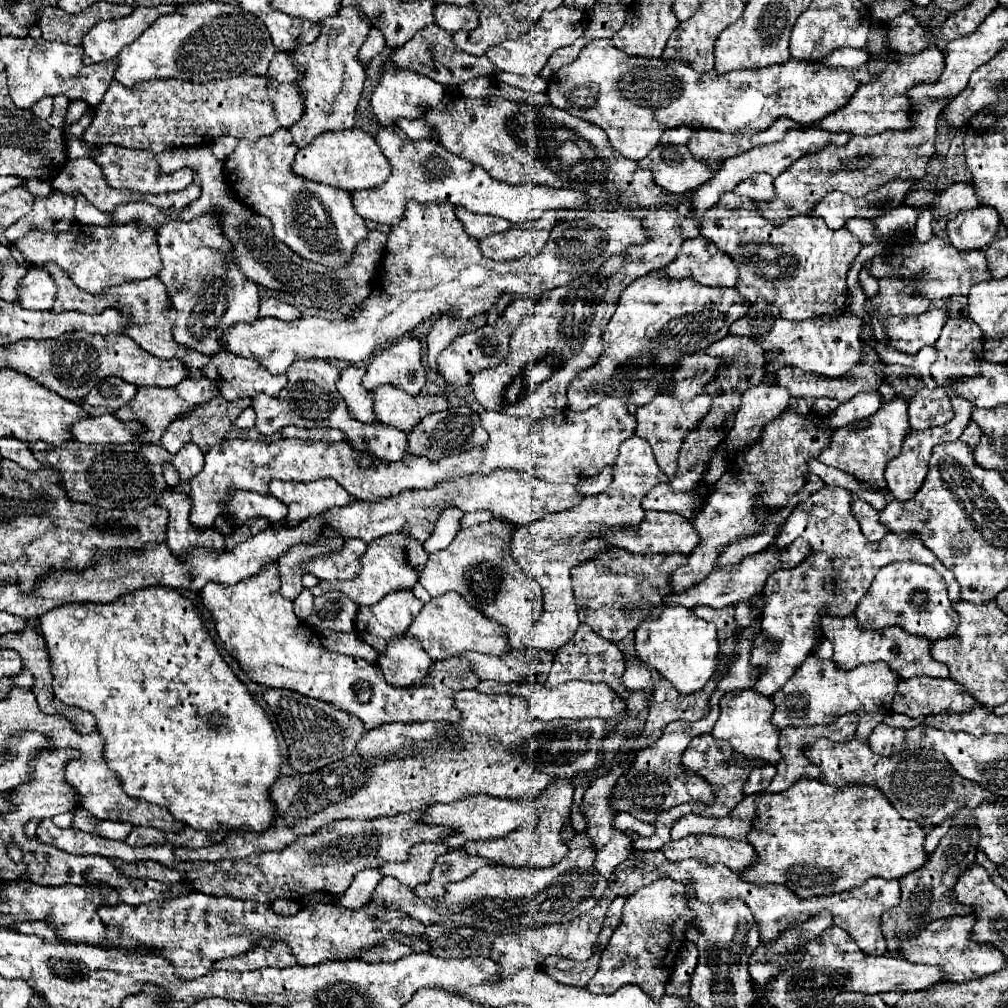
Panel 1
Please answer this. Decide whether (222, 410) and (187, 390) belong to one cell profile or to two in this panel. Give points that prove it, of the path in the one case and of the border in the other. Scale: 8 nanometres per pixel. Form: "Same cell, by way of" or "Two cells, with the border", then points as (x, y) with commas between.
Two cells, with the border (168, 425), (171, 425), (172, 421), (175, 421), (178, 417), (183, 417), (190, 409), (197, 407), (200, 403), (205, 403), (217, 397), (221, 392)

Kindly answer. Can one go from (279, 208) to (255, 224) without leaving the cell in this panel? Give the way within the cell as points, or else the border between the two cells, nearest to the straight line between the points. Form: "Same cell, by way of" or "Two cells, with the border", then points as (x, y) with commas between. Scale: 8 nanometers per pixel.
Two cells, with the border (234, 194), (237, 200), (240, 200), (247, 208), (252, 209), (254, 213), (266, 216), (271, 221), (274, 237), (286, 243), (294, 253), (304, 258)

